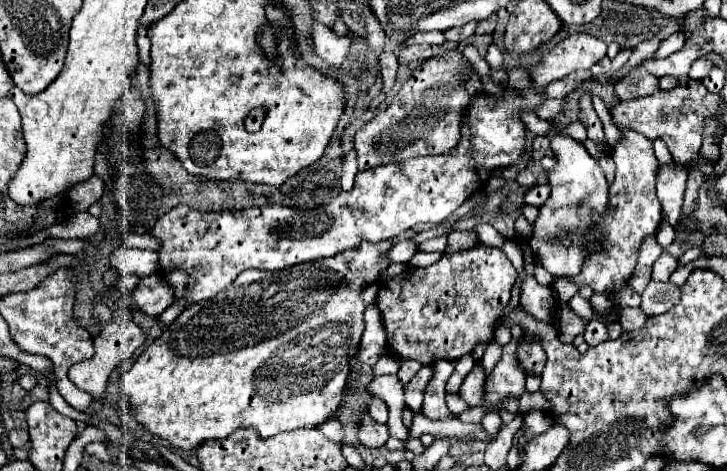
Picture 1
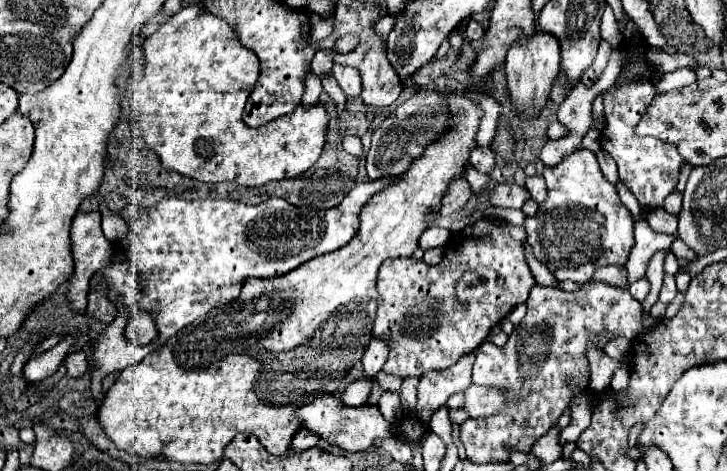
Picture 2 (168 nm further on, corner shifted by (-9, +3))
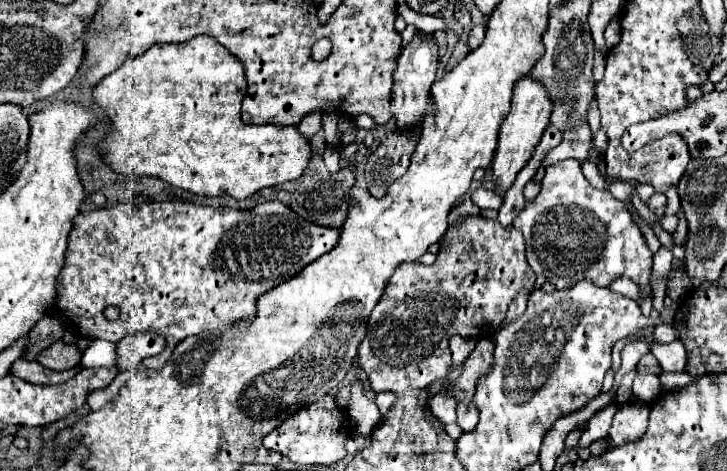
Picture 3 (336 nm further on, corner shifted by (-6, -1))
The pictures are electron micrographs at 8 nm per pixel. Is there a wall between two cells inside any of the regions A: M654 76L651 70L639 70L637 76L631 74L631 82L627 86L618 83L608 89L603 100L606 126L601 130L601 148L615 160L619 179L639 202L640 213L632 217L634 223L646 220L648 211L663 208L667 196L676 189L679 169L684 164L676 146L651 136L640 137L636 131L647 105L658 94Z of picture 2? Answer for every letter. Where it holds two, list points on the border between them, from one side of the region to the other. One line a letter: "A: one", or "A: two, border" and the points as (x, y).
A: one

